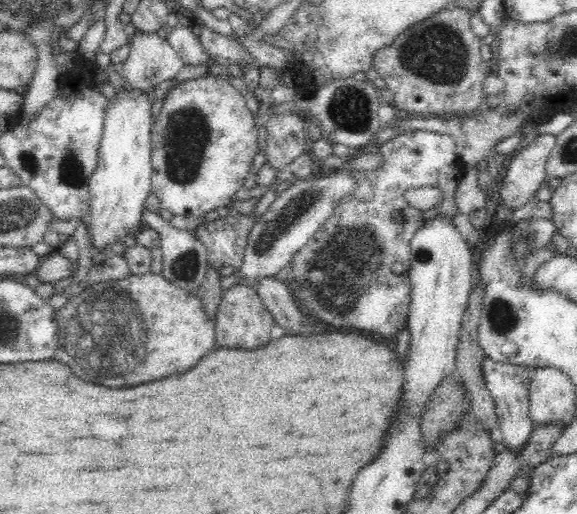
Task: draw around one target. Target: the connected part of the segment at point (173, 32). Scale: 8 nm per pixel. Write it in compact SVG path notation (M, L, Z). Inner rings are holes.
M193 27L172 28L165 38L185 65L208 63L212 58L205 52Z

